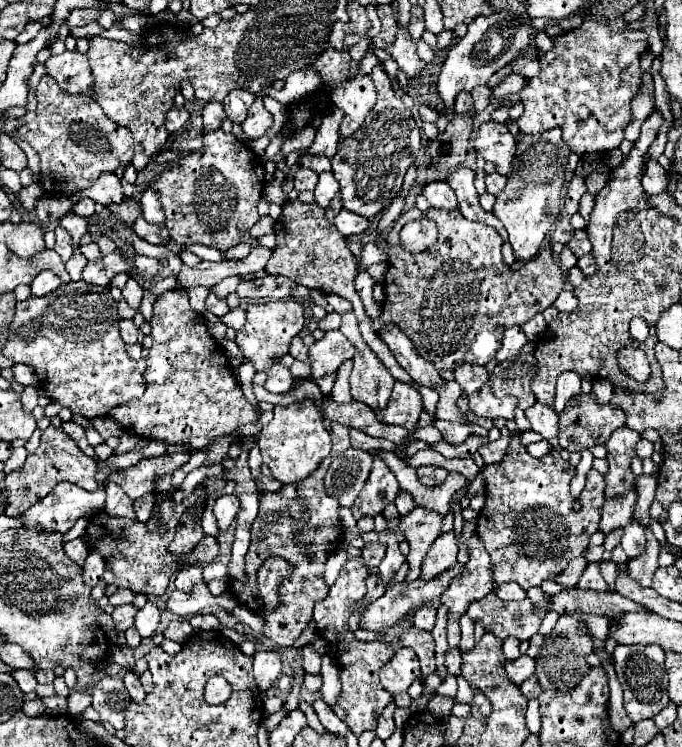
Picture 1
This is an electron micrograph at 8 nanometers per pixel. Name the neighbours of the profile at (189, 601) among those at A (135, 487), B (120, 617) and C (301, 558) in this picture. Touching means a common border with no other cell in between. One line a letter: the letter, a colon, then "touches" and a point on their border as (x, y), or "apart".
A: apart
B: apart
C: touches (233, 597)

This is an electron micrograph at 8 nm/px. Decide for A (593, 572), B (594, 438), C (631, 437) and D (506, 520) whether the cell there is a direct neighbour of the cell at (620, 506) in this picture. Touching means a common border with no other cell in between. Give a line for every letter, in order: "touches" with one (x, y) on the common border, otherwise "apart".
A: apart
B: apart
C: touches (620, 494)
D: touches (600, 514)

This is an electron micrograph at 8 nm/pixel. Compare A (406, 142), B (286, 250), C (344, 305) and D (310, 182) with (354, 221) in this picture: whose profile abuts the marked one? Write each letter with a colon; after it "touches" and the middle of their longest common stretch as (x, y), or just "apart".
A: touches (357, 214)
B: touches (338, 230)
C: apart
D: apart

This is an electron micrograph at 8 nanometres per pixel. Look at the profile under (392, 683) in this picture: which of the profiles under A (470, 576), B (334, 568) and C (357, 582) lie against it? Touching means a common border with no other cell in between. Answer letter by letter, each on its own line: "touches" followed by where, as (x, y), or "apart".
A: apart
B: apart
C: touches (379, 679)

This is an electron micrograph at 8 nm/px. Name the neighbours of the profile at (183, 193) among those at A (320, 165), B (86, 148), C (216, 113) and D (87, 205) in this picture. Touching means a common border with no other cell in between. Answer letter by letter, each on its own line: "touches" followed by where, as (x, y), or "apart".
A: apart
B: apart
C: touches (212, 130)
D: apart

